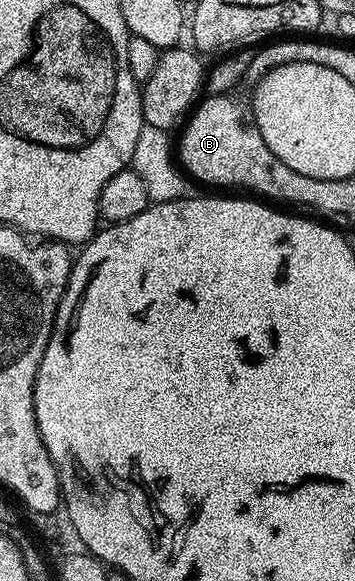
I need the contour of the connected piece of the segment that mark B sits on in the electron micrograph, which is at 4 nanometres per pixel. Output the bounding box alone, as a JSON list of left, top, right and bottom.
[178,94,326,212]

